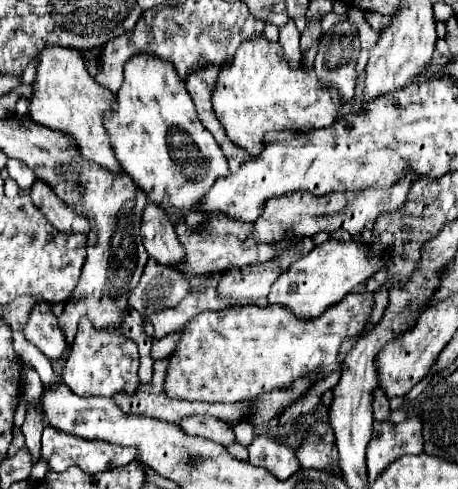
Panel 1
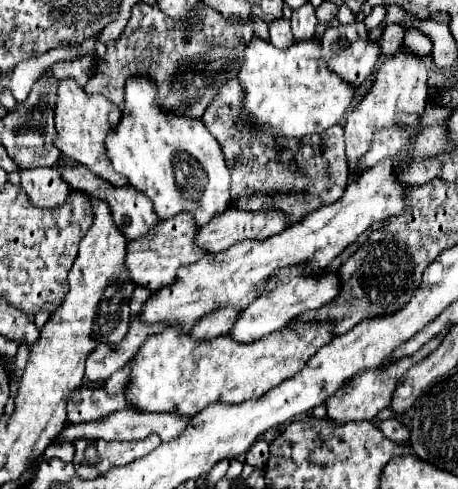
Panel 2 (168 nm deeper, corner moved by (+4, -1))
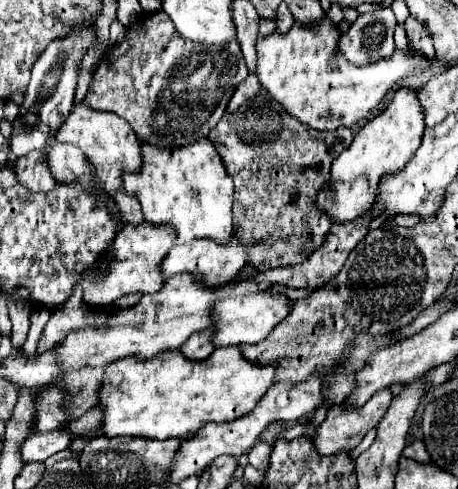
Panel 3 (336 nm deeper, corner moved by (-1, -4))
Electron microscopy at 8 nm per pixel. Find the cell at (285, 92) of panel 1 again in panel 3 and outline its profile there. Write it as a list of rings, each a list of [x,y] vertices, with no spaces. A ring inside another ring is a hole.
[[[326,17],[314,25],[294,23],[288,35],[272,33],[270,37],[260,37],[256,43],[256,71],[260,85],[280,101],[284,111],[296,121],[318,129],[336,131],[338,127],[352,127],[364,121],[386,97],[386,93],[404,77],[410,77],[414,69],[426,67],[426,59],[420,53],[406,55],[394,51],[388,61],[378,61],[368,67],[350,65],[338,51],[338,27]]]

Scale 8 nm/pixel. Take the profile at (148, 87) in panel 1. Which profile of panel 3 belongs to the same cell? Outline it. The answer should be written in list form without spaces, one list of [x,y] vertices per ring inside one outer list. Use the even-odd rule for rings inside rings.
[[[208,137],[180,147],[154,147],[150,143],[140,143],[140,155],[140,173],[124,173],[124,189],[126,193],[138,197],[148,223],[172,225],[178,233],[178,243],[188,243],[200,237],[210,237],[218,243],[230,239],[234,233],[234,185]]]

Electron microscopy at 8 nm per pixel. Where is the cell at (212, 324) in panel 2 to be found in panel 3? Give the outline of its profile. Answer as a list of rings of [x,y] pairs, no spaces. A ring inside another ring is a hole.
[[[208,329],[206,333],[194,333],[180,349],[188,359],[204,359],[214,351],[212,345],[212,329]]]

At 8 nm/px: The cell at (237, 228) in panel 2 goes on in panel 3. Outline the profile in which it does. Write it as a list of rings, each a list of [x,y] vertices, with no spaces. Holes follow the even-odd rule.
[[[232,235],[232,241],[228,241],[228,245],[216,245],[216,241],[190,241],[188,245],[176,243],[164,257],[164,265],[160,265],[160,269],[164,277],[172,277],[174,273],[188,271],[204,277],[204,281],[210,285],[224,285],[226,281],[232,281],[232,277],[236,277],[240,269],[248,265],[248,253],[252,247],[256,247],[256,241],[244,243],[236,235]]]

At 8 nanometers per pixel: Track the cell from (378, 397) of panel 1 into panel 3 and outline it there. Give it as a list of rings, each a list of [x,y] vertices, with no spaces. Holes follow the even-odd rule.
[[[414,441],[414,447],[404,447],[402,455],[404,457],[410,457],[410,459],[416,459],[416,461],[422,461],[422,463],[428,463],[430,461],[430,455],[426,453],[422,441]]]

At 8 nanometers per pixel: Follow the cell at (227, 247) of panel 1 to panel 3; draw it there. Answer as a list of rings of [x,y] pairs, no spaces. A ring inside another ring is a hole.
[[[146,221],[140,225],[122,225],[112,243],[112,261],[108,263],[108,269],[104,267],[96,277],[96,269],[92,267],[86,269],[80,277],[78,283],[84,289],[84,301],[88,301],[90,305],[110,305],[122,295],[158,293],[164,287],[160,265],[174,243],[176,233],[172,233],[172,229],[168,229],[166,225],[148,225]]]

